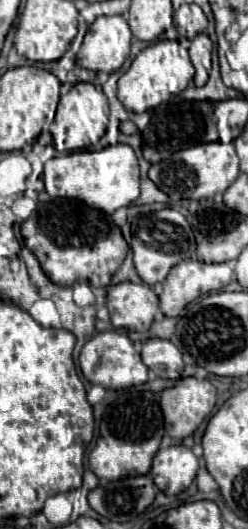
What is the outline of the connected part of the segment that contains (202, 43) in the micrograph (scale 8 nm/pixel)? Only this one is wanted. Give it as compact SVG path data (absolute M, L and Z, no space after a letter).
M200 33L200 37L194 37L190 45L190 59L196 67L196 75L194 75L196 87L202 87L208 81L210 57L212 57L212 41L206 33Z

